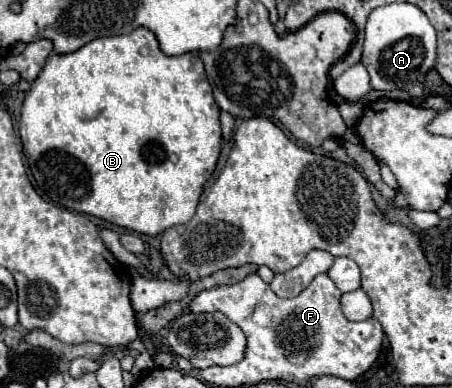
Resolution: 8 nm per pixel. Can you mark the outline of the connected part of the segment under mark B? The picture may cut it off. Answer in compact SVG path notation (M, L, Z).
M137 28L125 36L97 38L71 54L51 54L47 58L45 68L41 70L37 80L31 84L31 90L27 92L27 96L23 100L23 112L20 114L18 130L23 144L23 152L29 162L31 174L37 182L37 188L49 200L53 200L55 204L59 204L67 210L83 212L83 214L107 220L111 224L117 224L121 228L127 228L127 230L133 230L139 234L149 234L149 236L157 236L163 230L177 226L177 224L187 224L193 218L195 208L201 198L201 192L203 192L203 186L211 178L211 174L217 166L219 154L221 154L222 133L221 126L219 126L219 106L213 100L211 86L207 82L199 52L187 52L181 56L165 56L159 48L155 34L147 28Z

